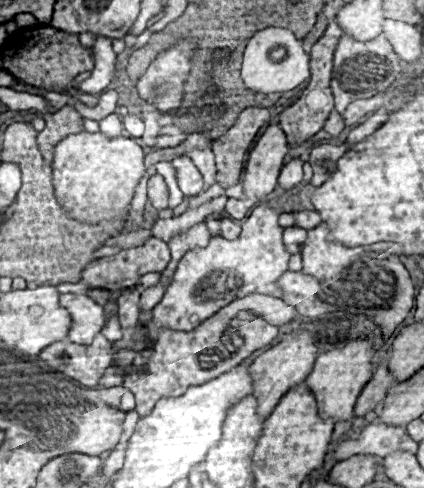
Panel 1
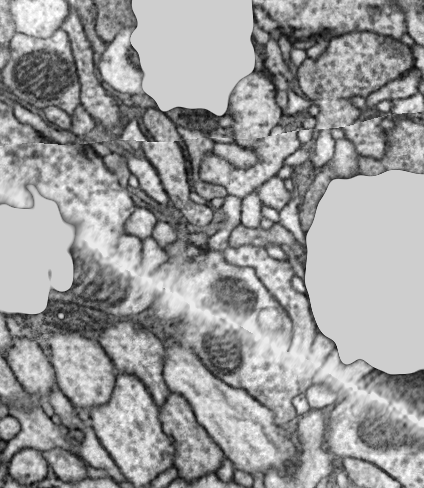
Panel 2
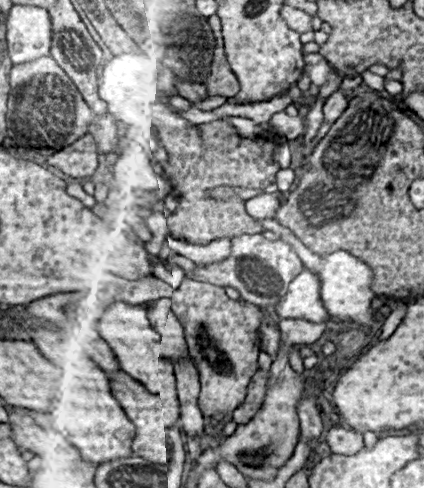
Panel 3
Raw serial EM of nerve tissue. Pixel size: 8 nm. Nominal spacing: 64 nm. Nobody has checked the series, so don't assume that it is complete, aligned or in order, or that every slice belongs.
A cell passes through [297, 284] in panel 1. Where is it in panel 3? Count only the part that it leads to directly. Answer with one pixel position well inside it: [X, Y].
[261, 270]

